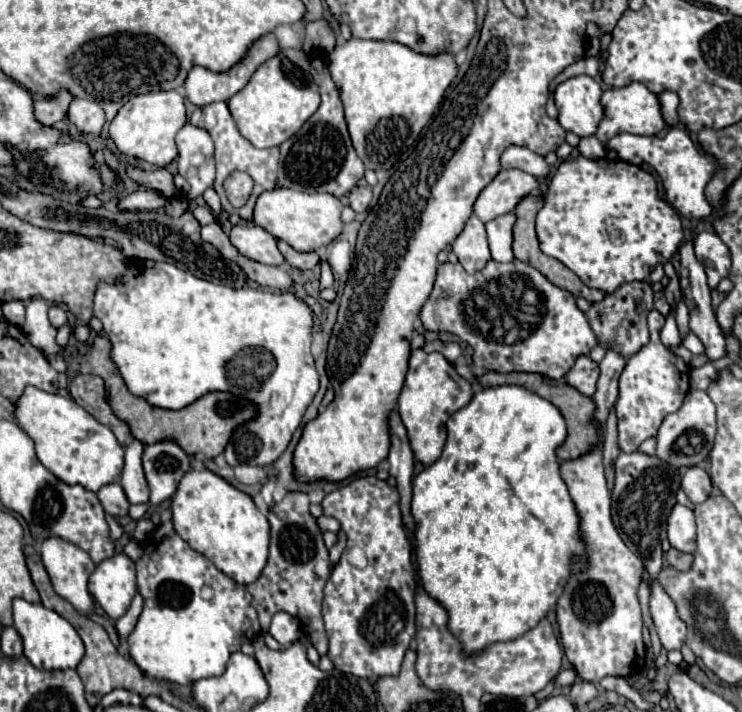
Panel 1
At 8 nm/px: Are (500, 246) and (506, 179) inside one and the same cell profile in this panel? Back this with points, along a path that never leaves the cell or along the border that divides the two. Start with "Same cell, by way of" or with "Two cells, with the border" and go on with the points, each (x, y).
Two cells, with the border (485, 223), (490, 222), (491, 220), (498, 218), (499, 216), (504, 216), (508, 213), (513, 213)

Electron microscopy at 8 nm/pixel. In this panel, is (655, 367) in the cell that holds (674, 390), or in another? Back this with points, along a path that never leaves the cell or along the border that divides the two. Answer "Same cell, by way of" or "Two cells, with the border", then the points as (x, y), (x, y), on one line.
Same cell, by way of (671, 376)

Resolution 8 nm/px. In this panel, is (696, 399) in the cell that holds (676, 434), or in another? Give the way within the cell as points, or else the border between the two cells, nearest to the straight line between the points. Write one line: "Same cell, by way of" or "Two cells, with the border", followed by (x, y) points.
Same cell, by way of (689, 419)

